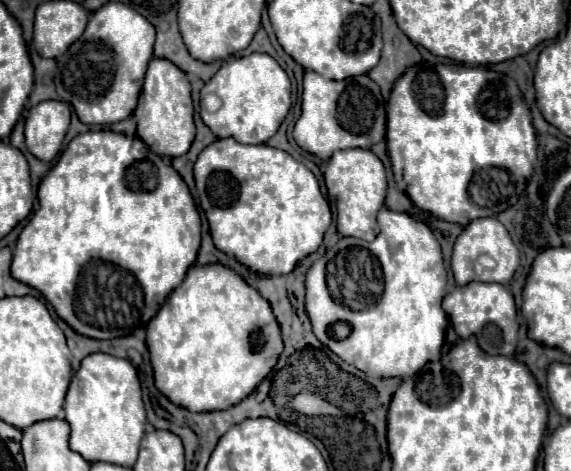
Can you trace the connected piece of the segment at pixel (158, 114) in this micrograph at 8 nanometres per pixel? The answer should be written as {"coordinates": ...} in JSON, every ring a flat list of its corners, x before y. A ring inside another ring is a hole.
{"coordinates":[[166,58,150,60,142,94,134,110,134,118,137,122,137,135,146,142,148,148,152,148,152,152,168,158,176,158,188,152,196,134,194,106,190,98,190,82,186,74,180,68,176,68,176,64,172,64]]}

